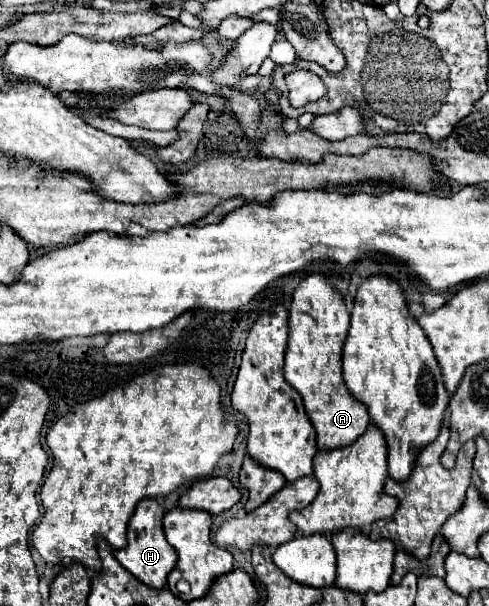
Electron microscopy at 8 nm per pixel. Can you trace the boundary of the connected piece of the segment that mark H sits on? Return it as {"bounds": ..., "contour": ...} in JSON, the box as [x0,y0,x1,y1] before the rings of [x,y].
{"bounds":[114,499,176,589],"contour":[[[142,499],[128,523],[128,545],[120,551],[114,551],[114,557],[122,567],[126,567],[130,573],[134,573],[134,577],[154,589],[164,587],[168,573],[176,567],[176,551],[164,537],[162,517],[164,509],[156,503],[156,499]]]}

